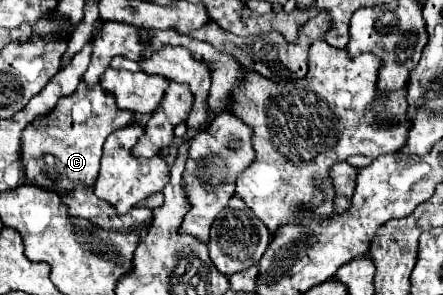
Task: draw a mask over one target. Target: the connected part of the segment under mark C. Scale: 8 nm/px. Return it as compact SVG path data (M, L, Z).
M81 81L77 91L63 97L49 117L41 117L41 121L33 121L33 125L25 129L21 151L25 157L25 169L29 169L29 183L43 189L55 185L61 193L67 193L67 189L77 183L93 185L93 181L97 181L105 139L133 121L133 113L117 109L113 97L109 97L99 85L89 89Z

